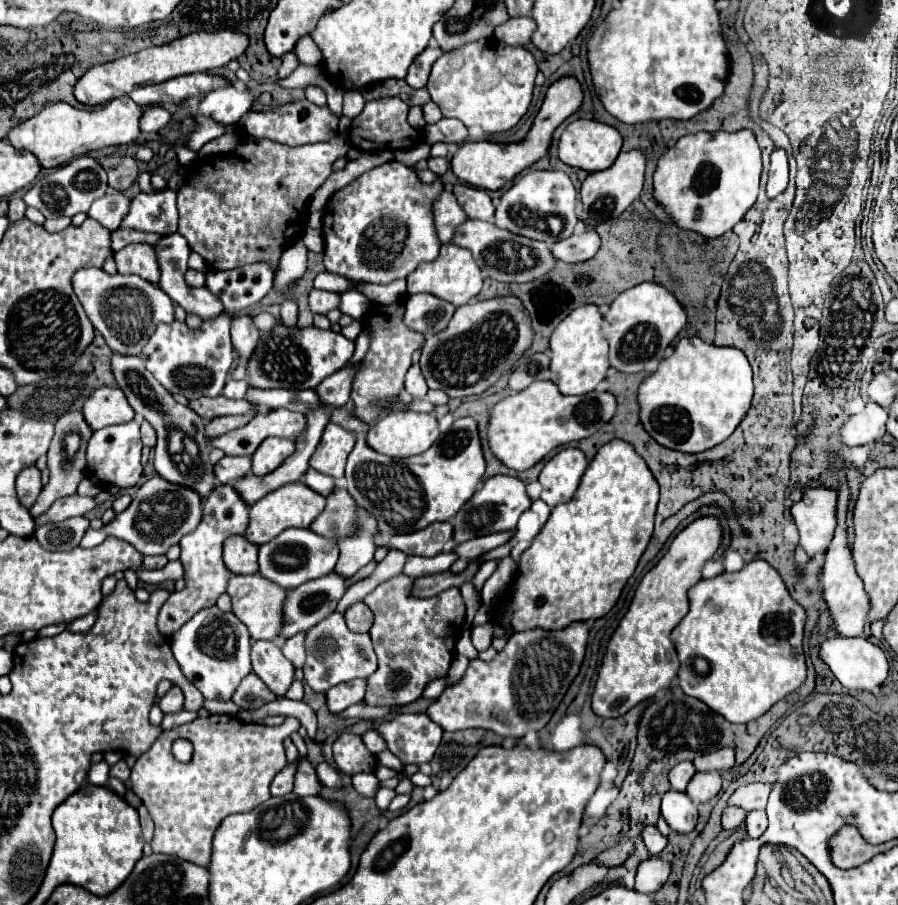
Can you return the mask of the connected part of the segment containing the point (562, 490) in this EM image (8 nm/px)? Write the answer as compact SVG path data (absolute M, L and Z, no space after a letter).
M563 449L553 459L549 459L539 475L539 483L543 487L541 499L549 507L557 507L561 503L567 503L575 489L579 487L579 481L587 469L587 459L583 451L579 449Z

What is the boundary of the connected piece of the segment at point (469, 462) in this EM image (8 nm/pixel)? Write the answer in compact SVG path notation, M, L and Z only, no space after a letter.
M335 409L331 421L357 435L357 445L351 451L345 469L347 491L359 507L377 519L381 533L403 535L419 531L435 521L449 521L473 497L485 473L477 423L471 417L457 419L449 433L437 439L425 453L407 459L391 459L367 447L365 435L369 427L347 409Z

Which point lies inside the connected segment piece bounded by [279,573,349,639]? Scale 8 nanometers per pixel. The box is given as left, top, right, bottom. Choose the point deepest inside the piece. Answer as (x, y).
(305, 606)

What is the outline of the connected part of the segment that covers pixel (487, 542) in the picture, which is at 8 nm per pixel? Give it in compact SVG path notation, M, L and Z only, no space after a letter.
M503 531L503 533L491 533L491 535L483 535L479 539L471 539L469 543L461 543L455 547L455 553L461 557L461 559L477 559L479 555L499 547L499 545L505 545L511 537L515 535L515 531Z

